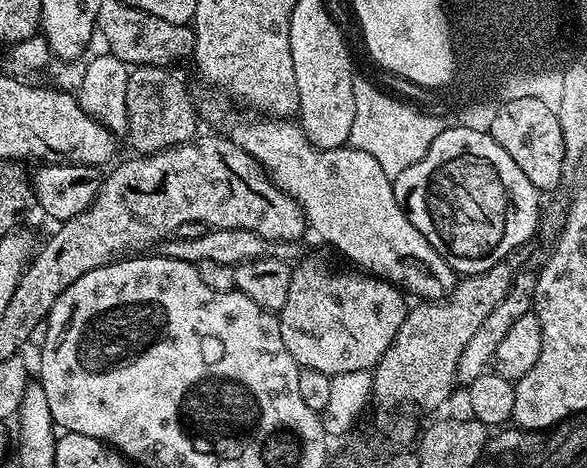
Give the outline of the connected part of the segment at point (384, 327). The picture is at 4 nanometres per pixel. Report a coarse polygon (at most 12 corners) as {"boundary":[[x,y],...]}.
{"boundary":[[297,264],[278,310],[297,365],[371,371],[406,312],[376,275]]}

